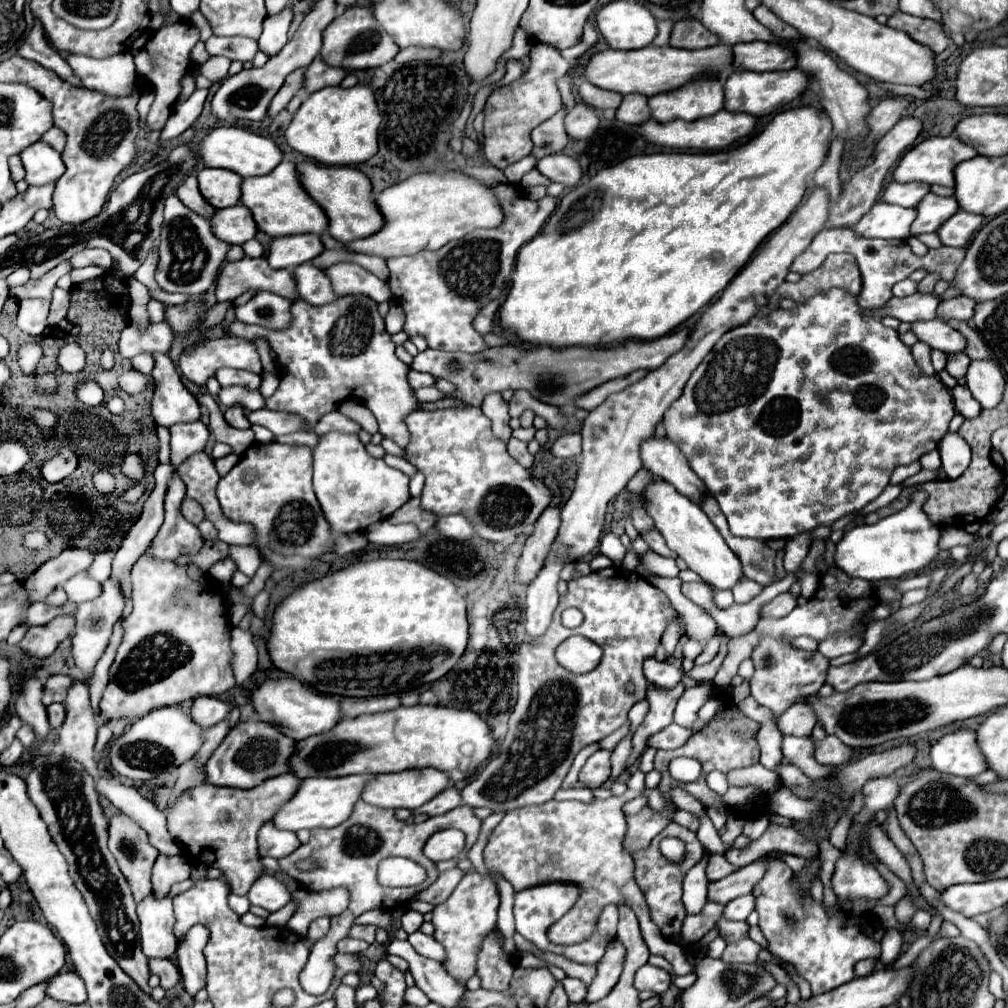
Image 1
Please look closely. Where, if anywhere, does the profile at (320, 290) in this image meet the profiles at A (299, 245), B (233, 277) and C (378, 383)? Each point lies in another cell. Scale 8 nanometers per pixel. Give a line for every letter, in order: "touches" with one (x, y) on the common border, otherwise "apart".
A: touches (301, 264)
B: touches (294, 284)
C: touches (318, 304)

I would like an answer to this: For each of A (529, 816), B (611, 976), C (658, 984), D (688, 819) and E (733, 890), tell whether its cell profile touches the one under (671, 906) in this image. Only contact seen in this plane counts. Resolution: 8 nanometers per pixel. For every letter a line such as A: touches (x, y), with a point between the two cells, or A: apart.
A: touches (649, 911)
B: apart
C: apart
D: touches (684, 826)
E: apart

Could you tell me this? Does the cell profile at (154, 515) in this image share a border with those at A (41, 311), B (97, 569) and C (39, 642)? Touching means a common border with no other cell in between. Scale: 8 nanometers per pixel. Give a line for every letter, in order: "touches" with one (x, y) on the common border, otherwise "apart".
A: apart
B: touches (111, 565)
C: apart

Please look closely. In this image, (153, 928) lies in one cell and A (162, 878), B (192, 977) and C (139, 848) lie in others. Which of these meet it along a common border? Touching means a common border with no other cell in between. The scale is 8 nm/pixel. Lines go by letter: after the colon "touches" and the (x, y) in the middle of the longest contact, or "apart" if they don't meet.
A: touches (160, 896)
B: touches (176, 950)
C: touches (145, 896)

